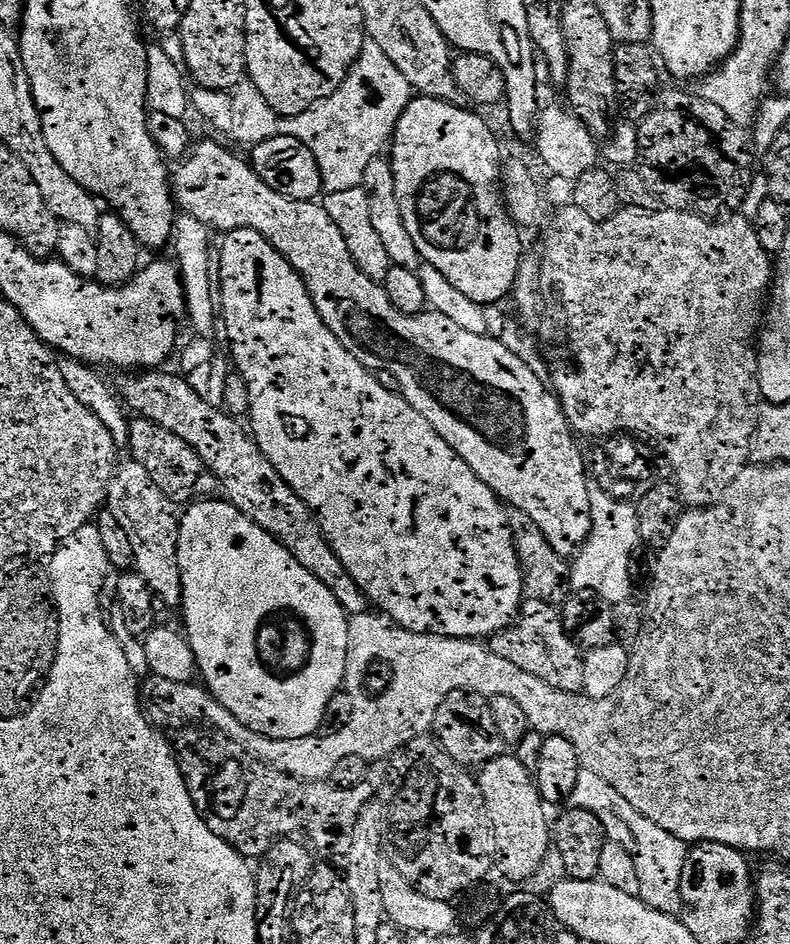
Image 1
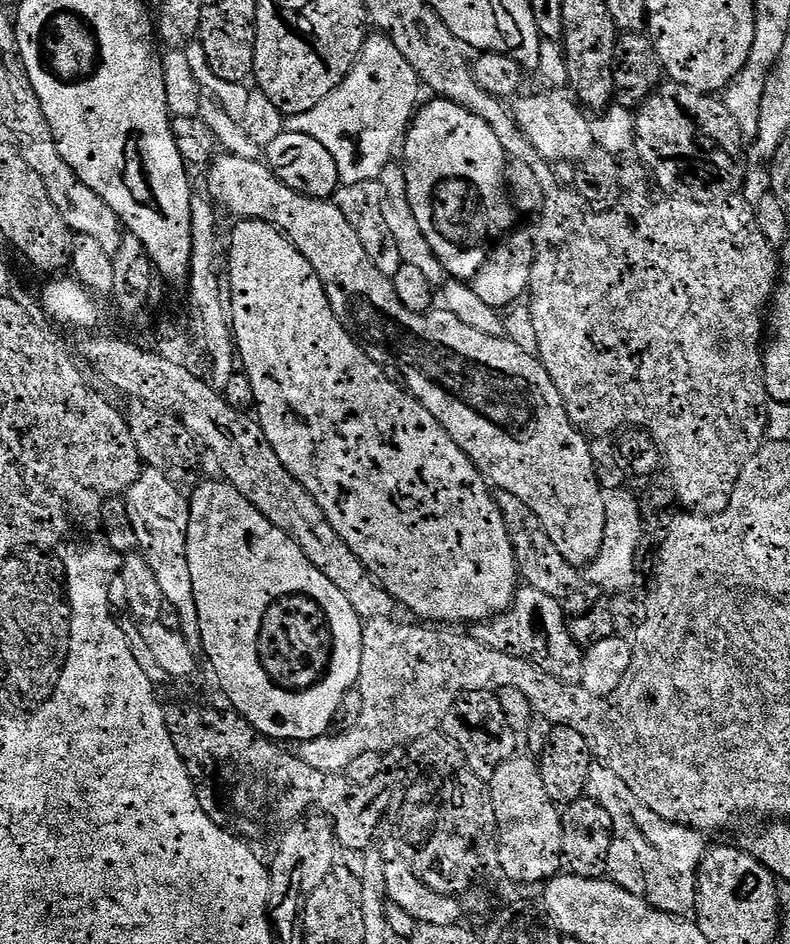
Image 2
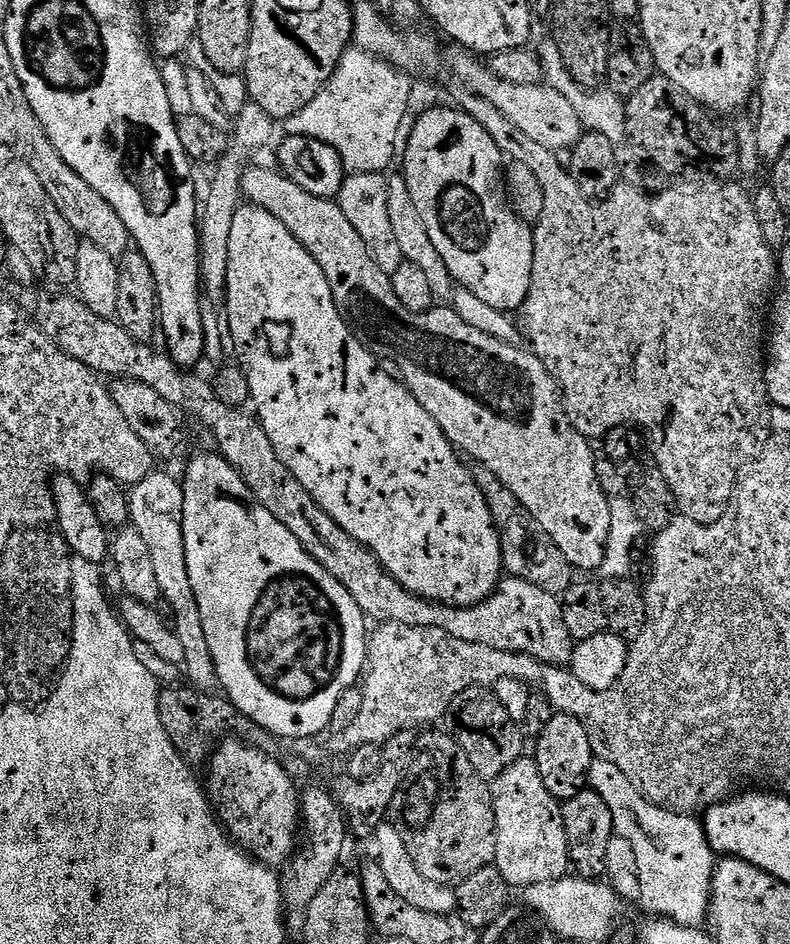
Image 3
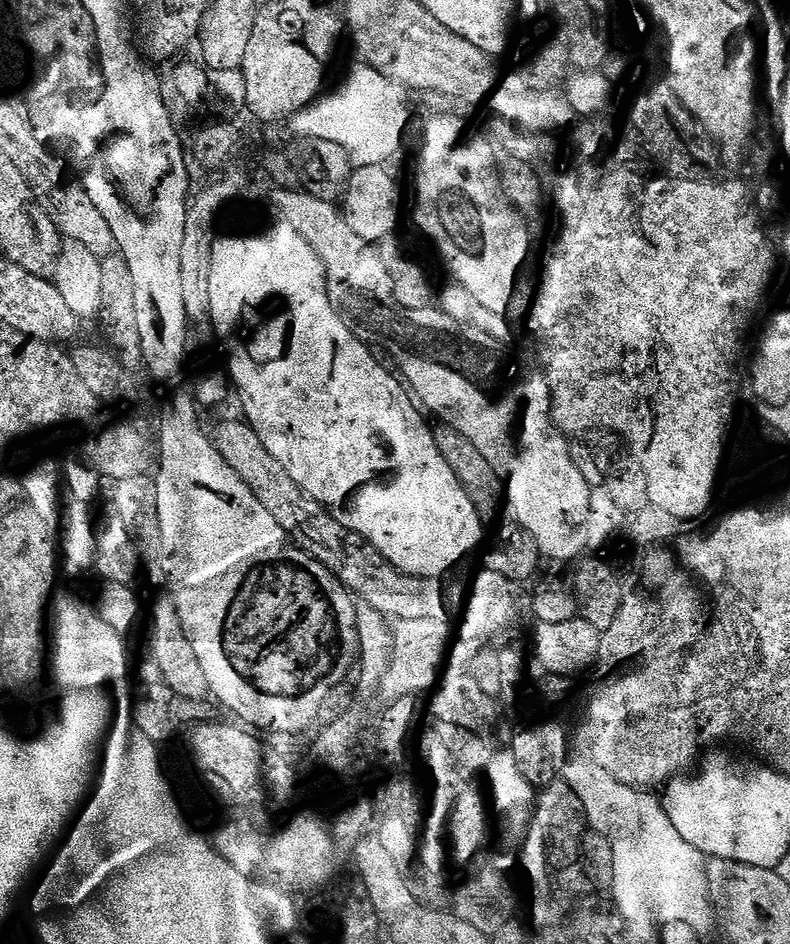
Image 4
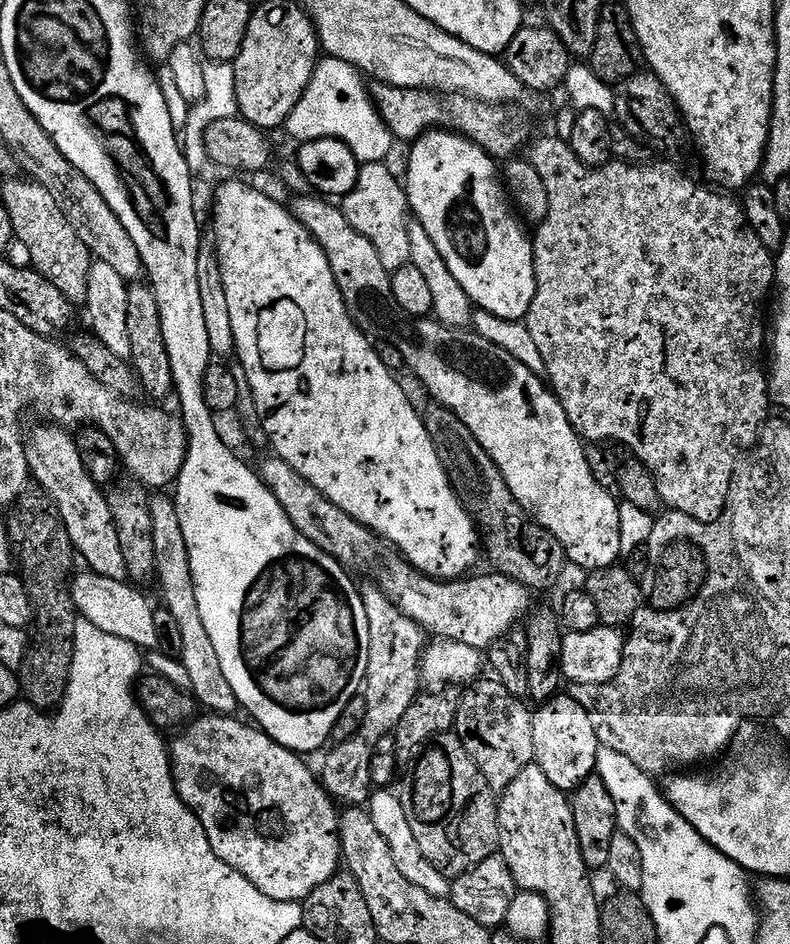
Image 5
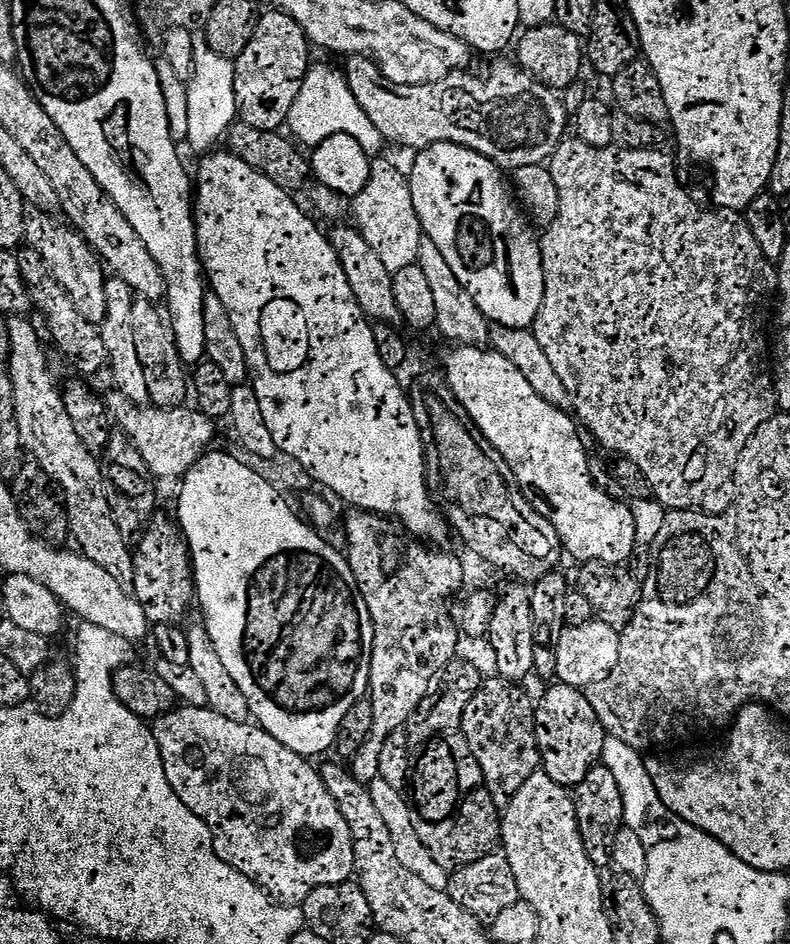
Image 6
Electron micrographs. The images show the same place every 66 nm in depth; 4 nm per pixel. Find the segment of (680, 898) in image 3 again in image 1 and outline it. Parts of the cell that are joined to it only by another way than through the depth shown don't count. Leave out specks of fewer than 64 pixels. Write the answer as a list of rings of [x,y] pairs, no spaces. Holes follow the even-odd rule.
[[[581,771],[578,782],[574,786],[571,803],[575,807],[591,812],[599,813],[600,796],[604,799],[604,808],[608,813],[603,813],[602,819],[606,825],[607,831],[610,833],[611,839],[617,844],[621,844],[627,852],[634,858],[634,870],[638,870],[638,886],[640,887],[640,899],[644,903],[649,904],[651,908],[656,908],[659,912],[667,912],[676,914],[680,911],[680,882],[684,873],[684,863],[688,860],[689,845],[685,841],[680,840],[674,834],[670,834],[666,830],[662,830],[662,826],[658,826],[654,822],[650,822],[650,818],[646,818],[642,814],[638,814],[638,810],[634,810],[634,806],[630,806],[630,802],[626,802],[626,798],[622,798],[622,794],[618,794],[614,790],[614,786],[610,786],[610,782],[606,782],[606,778],[598,778],[598,774],[593,772]]]

